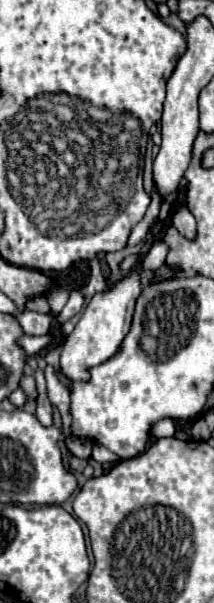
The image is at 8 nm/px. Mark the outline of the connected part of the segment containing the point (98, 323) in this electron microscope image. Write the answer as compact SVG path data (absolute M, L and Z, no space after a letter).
M150 226L148 230L148 238L144 242L144 246L138 250L140 258L138 262L124 274L124 278L120 282L116 282L112 288L108 290L102 290L98 294L92 296L92 300L88 302L82 318L78 320L76 328L72 330L72 334L66 336L61 345L60 352L60 368L62 372L70 378L70 380L88 380L88 368L90 366L98 366L102 362L106 362L108 358L112 358L124 336L128 334L130 330L130 322L132 322L132 314L134 314L134 304L136 304L136 298L140 296L142 292L142 282L140 282L140 264L144 260L144 256L148 254L148 250L152 248L152 242L154 242L154 236L156 236L156 226Z

